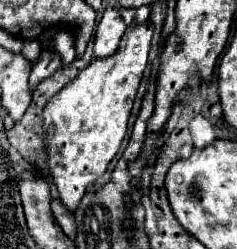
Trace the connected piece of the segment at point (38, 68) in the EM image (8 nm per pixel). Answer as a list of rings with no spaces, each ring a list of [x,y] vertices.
[[[43,51],[41,57],[39,57],[39,63],[33,65],[33,69],[31,69],[29,87],[35,89],[43,79],[51,77],[59,67],[61,67],[61,59],[59,59],[59,55],[55,55],[53,51]]]

